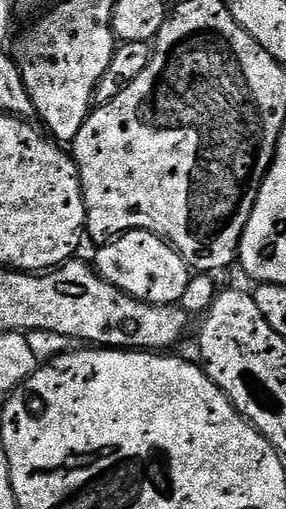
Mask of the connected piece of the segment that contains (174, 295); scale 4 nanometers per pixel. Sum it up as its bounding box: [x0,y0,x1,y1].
[93,232,193,304]

